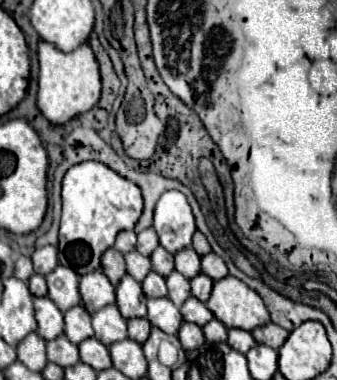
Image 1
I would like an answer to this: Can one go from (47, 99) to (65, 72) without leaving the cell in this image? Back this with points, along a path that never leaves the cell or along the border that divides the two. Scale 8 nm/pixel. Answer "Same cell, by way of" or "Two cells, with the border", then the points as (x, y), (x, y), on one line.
Same cell, by way of (58, 90)

